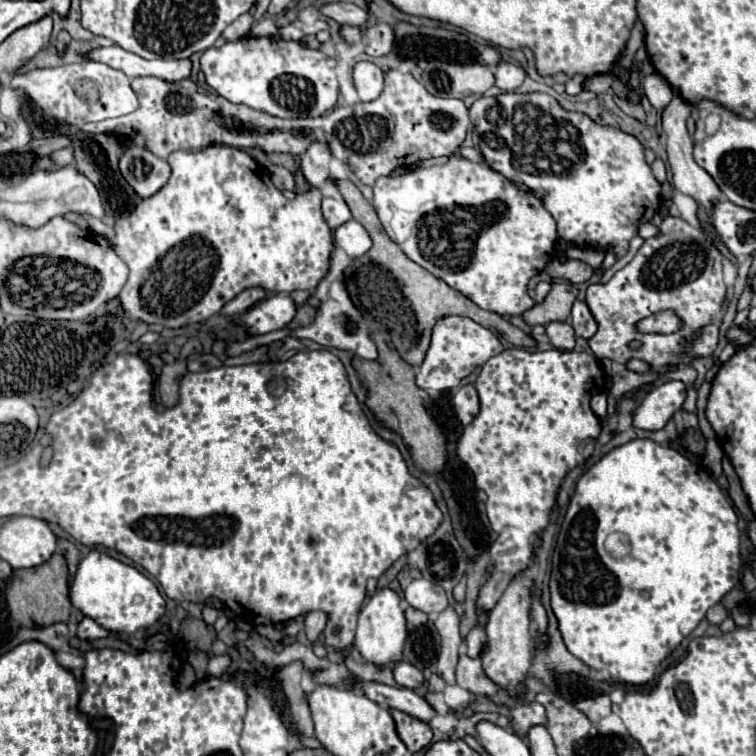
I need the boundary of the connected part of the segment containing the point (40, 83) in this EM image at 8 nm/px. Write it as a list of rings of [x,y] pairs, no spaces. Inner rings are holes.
[[[91,60],[17,74],[13,78],[13,84],[23,88],[31,96],[31,100],[43,110],[43,114],[67,124],[99,122],[137,110],[137,94],[131,88],[131,80],[123,72]]]

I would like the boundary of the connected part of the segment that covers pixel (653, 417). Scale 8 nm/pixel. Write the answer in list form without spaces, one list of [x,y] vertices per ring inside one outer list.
[[[669,380],[647,394],[633,412],[633,424],[643,430],[661,430],[671,416],[683,408],[687,386],[681,380]]]

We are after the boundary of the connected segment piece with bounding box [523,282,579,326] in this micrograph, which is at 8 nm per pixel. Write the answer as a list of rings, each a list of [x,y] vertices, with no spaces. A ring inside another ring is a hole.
[[[553,284],[543,304],[535,304],[529,312],[523,314],[529,326],[549,324],[549,322],[565,322],[571,316],[573,302],[577,300],[579,290],[573,284]]]

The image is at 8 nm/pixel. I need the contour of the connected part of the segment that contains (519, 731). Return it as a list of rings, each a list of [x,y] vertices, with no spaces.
[[[523,702],[523,704],[517,704],[517,708],[513,706],[509,712],[509,718],[511,718],[511,730],[521,738],[529,734],[529,728],[537,724],[541,726],[547,724],[545,708],[539,702]]]

